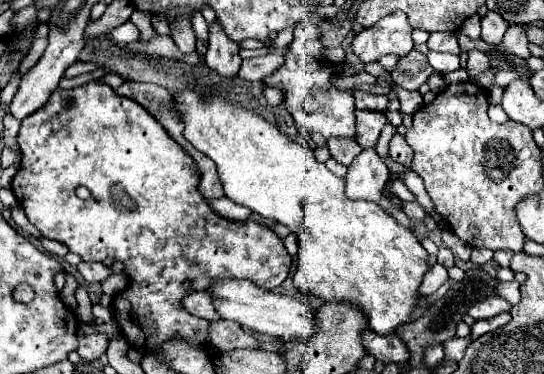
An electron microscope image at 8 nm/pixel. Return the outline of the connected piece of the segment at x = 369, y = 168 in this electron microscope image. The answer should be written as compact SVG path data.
M364 149L348 165L346 175L346 195L348 199L366 199L376 201L386 213L390 213L400 225L410 227L410 219L404 211L396 209L390 201L382 197L382 187L390 179L390 171L380 157L374 157L374 149Z

